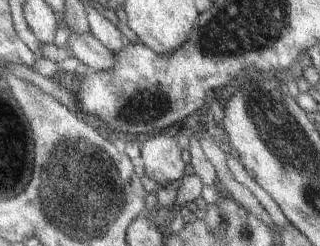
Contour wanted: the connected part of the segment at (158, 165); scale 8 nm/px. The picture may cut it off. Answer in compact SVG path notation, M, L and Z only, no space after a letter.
M154 134L142 145L147 176L163 186L186 176L186 160L182 158L182 146L169 134Z

